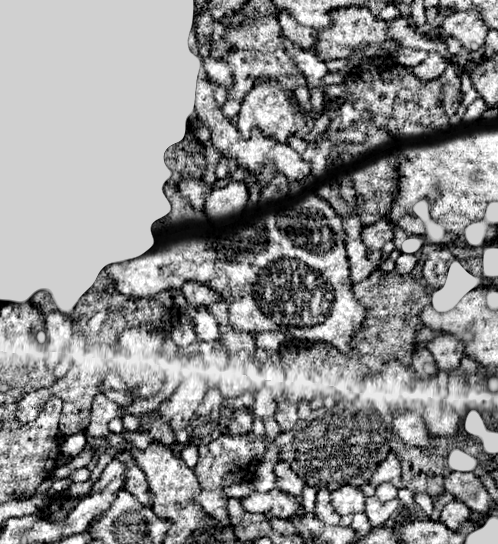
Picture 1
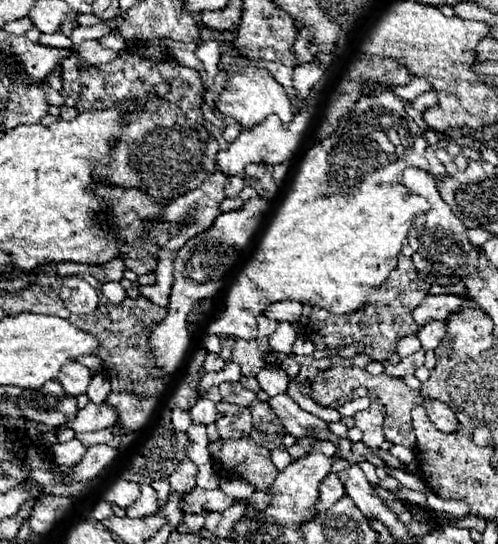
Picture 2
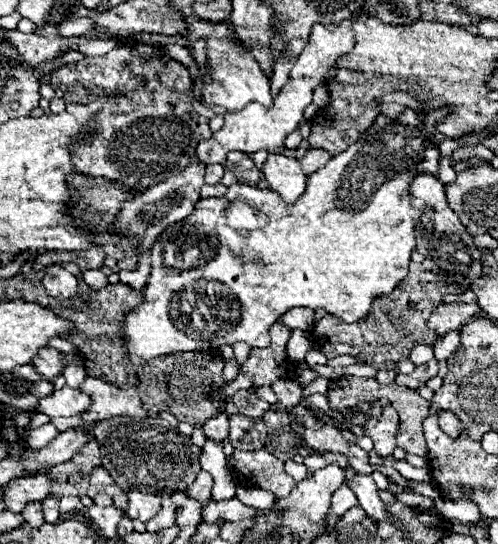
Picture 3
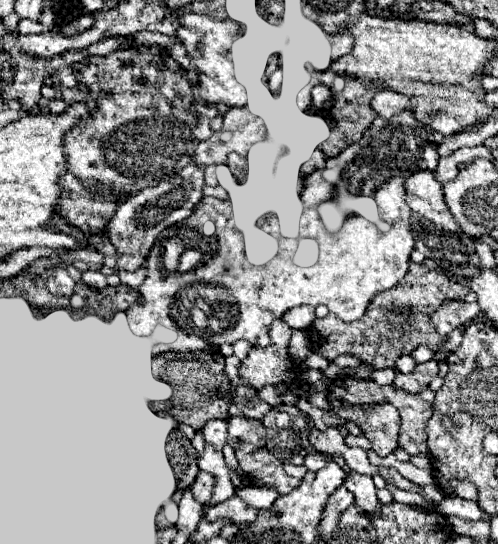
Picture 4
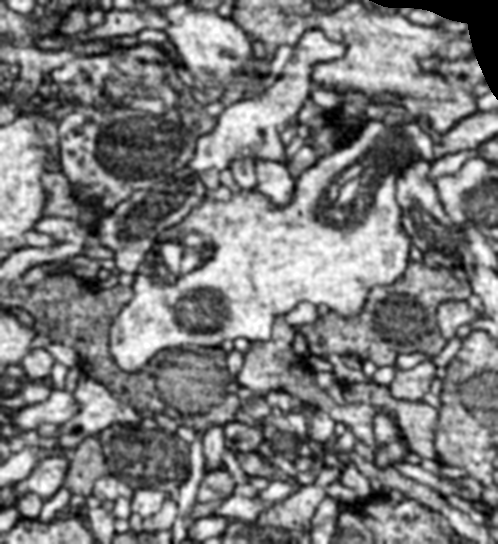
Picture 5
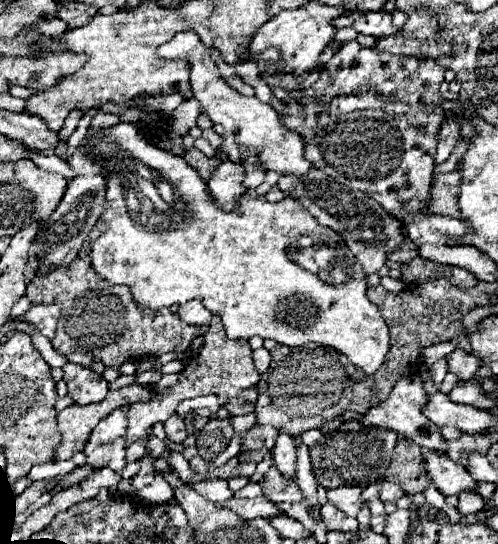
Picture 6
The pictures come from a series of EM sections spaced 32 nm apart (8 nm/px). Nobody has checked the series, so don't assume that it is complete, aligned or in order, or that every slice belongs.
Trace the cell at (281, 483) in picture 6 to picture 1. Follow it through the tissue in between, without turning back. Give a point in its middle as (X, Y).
(286, 480)

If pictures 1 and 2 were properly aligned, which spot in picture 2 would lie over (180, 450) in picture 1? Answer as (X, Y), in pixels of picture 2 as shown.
(289, 453)

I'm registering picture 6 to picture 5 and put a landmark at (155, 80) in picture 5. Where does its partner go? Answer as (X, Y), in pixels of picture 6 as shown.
(342, 80)

